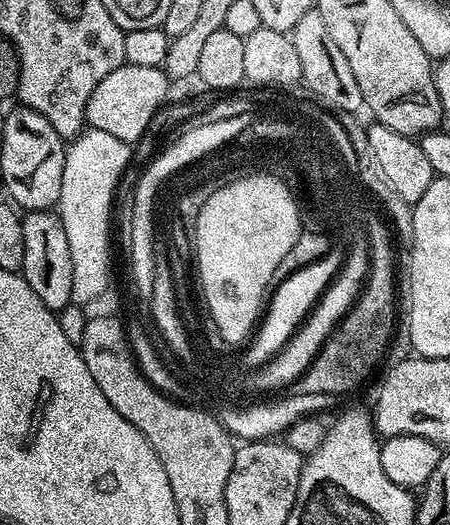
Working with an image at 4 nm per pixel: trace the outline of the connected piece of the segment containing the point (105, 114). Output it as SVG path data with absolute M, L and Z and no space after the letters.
M124 64L111 71L95 91L91 91L91 99L85 108L85 120L99 131L108 131L115 139L123 139L136 143L147 131L153 116L161 110L161 106L170 100L169 85L171 79L161 67L139 67Z

